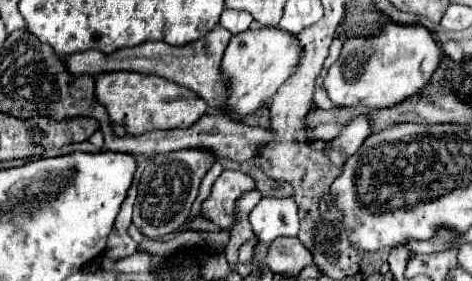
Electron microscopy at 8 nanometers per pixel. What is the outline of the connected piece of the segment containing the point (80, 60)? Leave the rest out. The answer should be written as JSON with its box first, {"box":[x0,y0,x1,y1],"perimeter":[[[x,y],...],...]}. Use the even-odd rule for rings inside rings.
{"box":[67,26,231,108],"perimeter":[[[217,26],[201,40],[185,44],[185,46],[169,46],[167,42],[143,42],[139,46],[121,48],[111,54],[103,54],[99,50],[75,52],[75,54],[69,54],[67,60],[69,60],[69,68],[73,68],[73,72],[99,74],[99,72],[113,72],[113,70],[129,70],[129,72],[135,70],[135,72],[143,72],[143,74],[157,74],[157,76],[163,76],[171,82],[177,82],[177,84],[187,86],[193,92],[201,94],[209,106],[223,108],[225,106],[225,84],[219,76],[219,66],[221,66],[223,52],[229,44],[229,38],[231,38],[231,32]]]}

